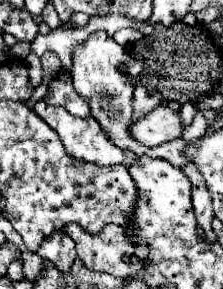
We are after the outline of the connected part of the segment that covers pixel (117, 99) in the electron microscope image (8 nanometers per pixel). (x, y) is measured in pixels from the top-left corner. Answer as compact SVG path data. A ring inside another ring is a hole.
M97 32L85 44L75 48L71 78L73 78L73 86L75 86L77 94L83 96L89 102L91 116L101 124L103 132L107 134L107 138L115 146L127 148L137 156L145 154L151 158L167 158L169 162L179 164L179 166L191 162L191 160L187 160L187 156L183 156L183 148L187 148L187 146L191 146L195 142L187 142L187 140L177 138L155 148L147 148L131 138L131 134L129 134L129 124L131 124L131 118L133 118L133 84L131 84L131 76L139 74L141 70L143 70L143 64L137 62L123 46L119 46L115 40L107 38L105 32Z

